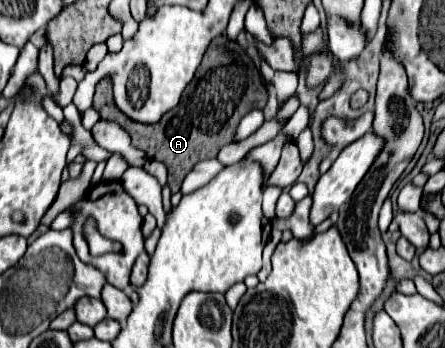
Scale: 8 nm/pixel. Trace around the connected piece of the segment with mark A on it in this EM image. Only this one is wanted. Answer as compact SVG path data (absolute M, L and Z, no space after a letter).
M218 36L206 50L204 60L194 80L184 90L180 104L166 112L158 124L138 124L124 116L112 100L112 80L108 80L108 76L98 82L92 108L100 112L102 120L120 124L130 134L134 148L144 150L150 160L166 164L168 186L172 194L176 194L192 166L200 160L216 158L222 146L232 144L240 118L246 116L252 106L264 106L266 98L266 88L248 54L240 48L238 42L230 42L226 36Z

